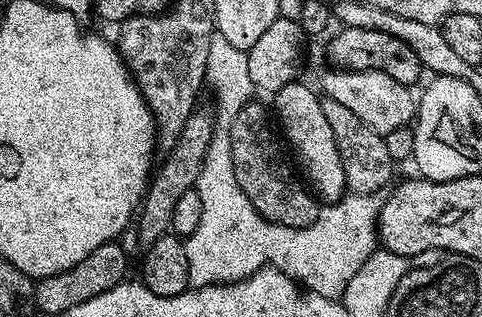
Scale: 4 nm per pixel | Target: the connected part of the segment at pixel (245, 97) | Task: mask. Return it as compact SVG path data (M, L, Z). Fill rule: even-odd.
M215 34L208 46L208 62L206 63L205 83L214 91L216 107L217 131L214 133L208 154L204 158L204 166L200 170L200 178L196 185L200 194L200 226L185 237L186 257L188 258L188 278L190 288L203 288L209 284L234 284L261 268L275 268L277 272L291 276L303 289L320 294L329 300L338 300L344 294L348 282L356 275L356 270L368 262L368 258L376 250L378 238L378 212L383 201L377 195L359 196L346 194L341 200L323 207L314 223L307 228L289 228L283 224L274 224L265 220L248 202L248 194L240 190L240 182L236 182L236 174L232 166L232 150L230 149L229 126L240 114L245 104L251 103L256 89L248 74L247 51L232 46L224 37Z

